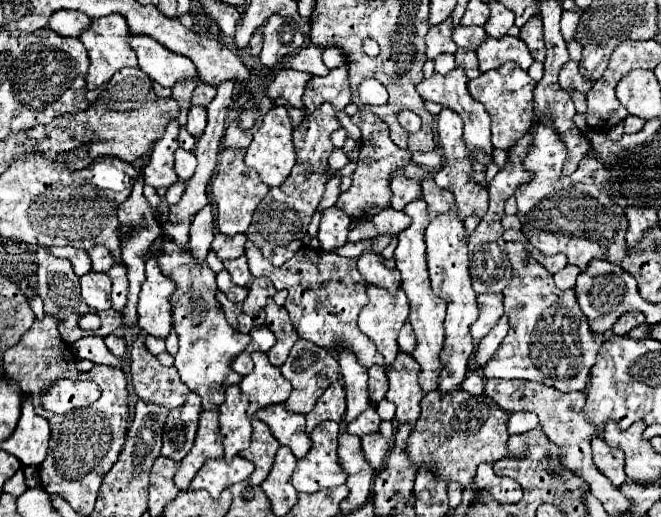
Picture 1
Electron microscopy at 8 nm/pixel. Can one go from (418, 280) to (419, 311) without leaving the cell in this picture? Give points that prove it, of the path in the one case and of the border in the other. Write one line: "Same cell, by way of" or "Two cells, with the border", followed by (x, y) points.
Same cell, by way of (424, 309)

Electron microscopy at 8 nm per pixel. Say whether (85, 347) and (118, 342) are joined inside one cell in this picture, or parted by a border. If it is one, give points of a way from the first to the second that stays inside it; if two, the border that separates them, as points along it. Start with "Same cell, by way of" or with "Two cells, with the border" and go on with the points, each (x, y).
Two cells, with the border (104, 339), (104, 342), (106, 343), (108, 350), (110, 350), (110, 352), (114, 354), (114, 356), (124, 359)

